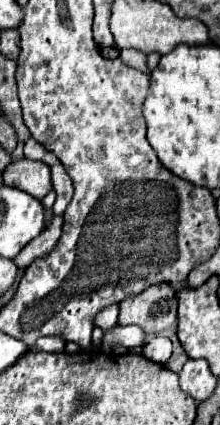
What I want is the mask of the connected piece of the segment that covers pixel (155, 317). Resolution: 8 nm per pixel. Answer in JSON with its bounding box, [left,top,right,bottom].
[119,283,177,333]

